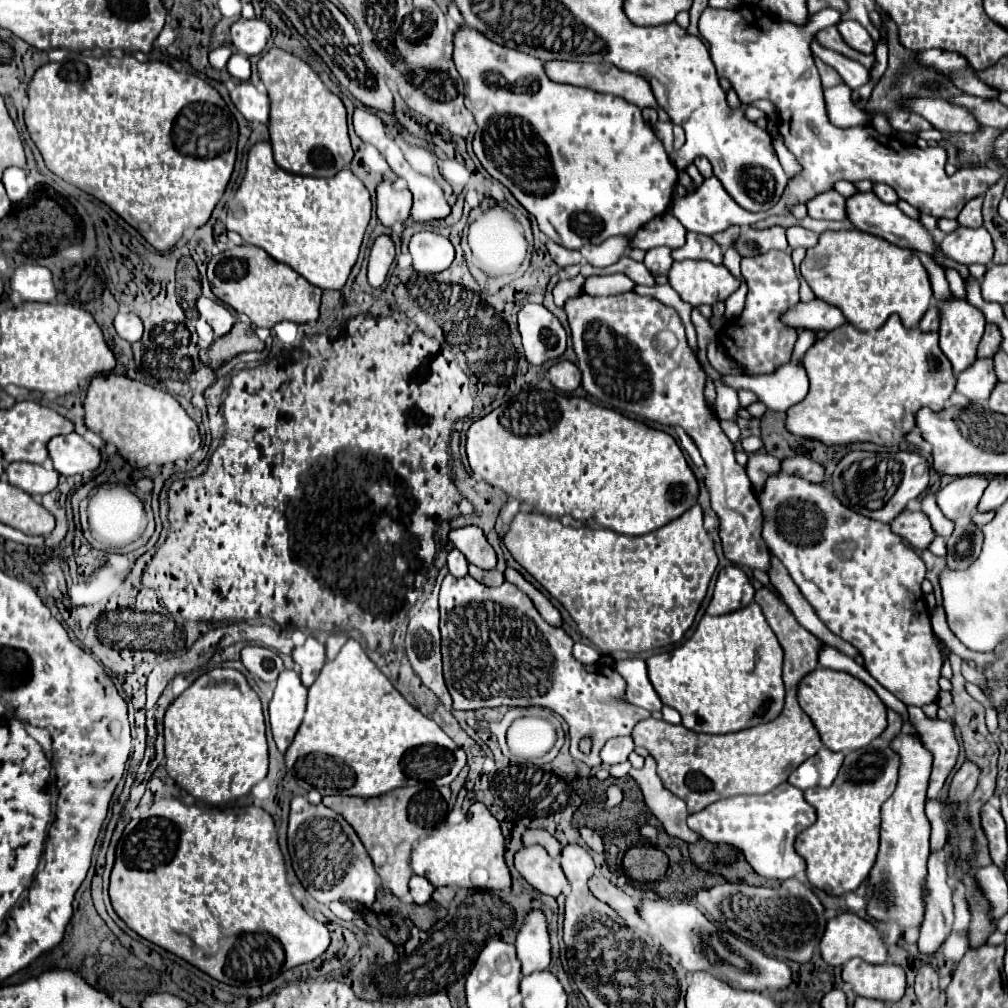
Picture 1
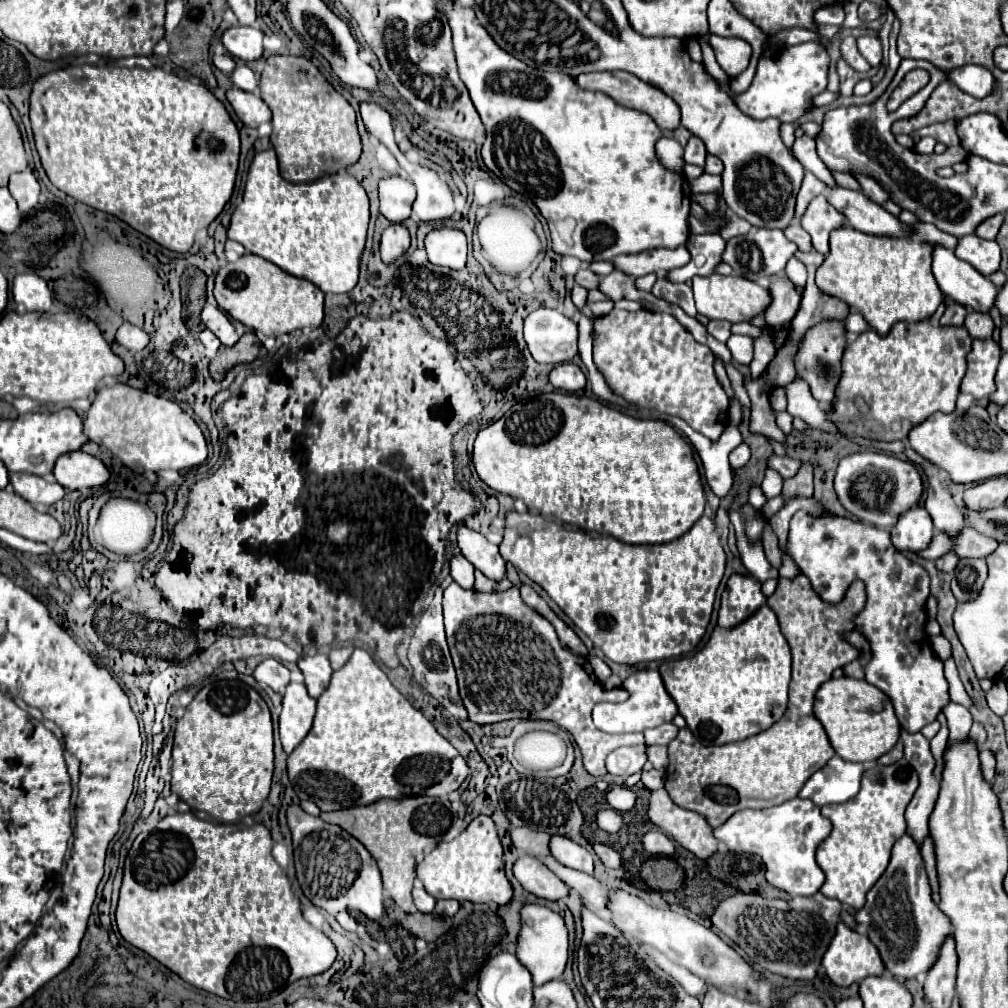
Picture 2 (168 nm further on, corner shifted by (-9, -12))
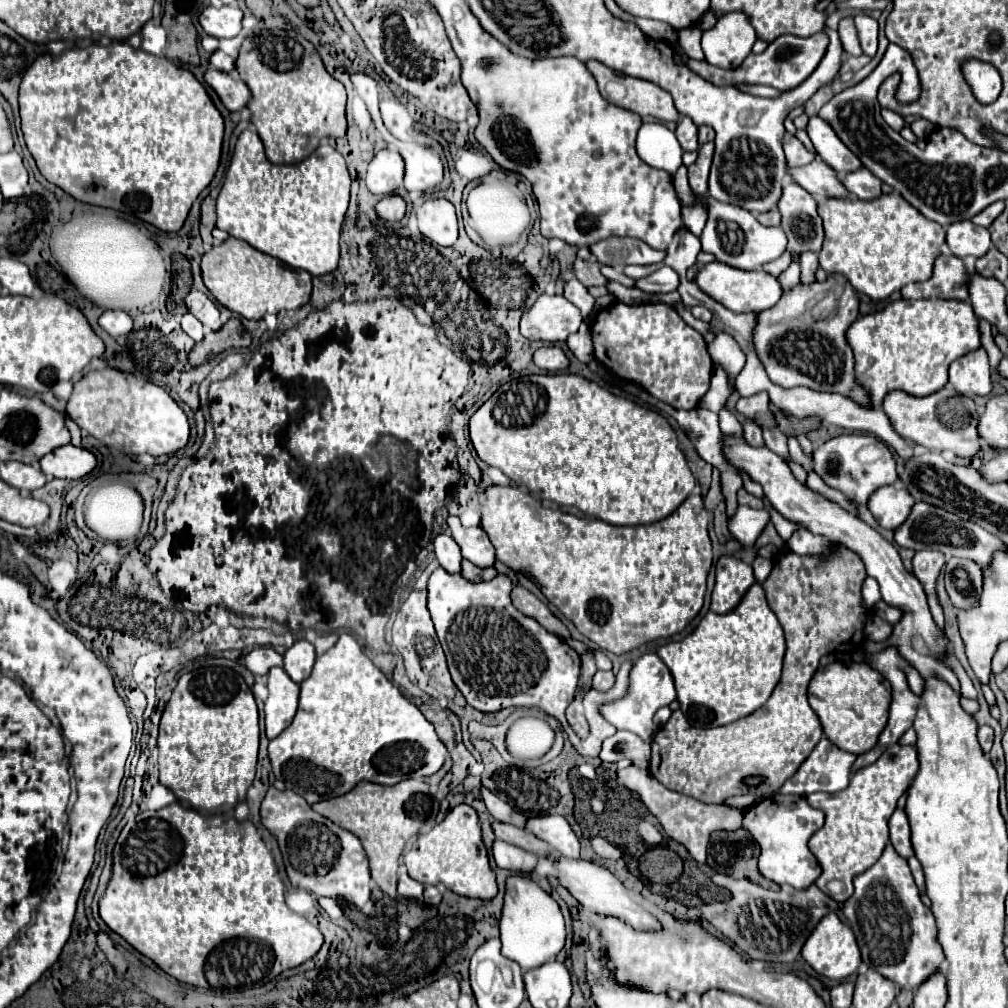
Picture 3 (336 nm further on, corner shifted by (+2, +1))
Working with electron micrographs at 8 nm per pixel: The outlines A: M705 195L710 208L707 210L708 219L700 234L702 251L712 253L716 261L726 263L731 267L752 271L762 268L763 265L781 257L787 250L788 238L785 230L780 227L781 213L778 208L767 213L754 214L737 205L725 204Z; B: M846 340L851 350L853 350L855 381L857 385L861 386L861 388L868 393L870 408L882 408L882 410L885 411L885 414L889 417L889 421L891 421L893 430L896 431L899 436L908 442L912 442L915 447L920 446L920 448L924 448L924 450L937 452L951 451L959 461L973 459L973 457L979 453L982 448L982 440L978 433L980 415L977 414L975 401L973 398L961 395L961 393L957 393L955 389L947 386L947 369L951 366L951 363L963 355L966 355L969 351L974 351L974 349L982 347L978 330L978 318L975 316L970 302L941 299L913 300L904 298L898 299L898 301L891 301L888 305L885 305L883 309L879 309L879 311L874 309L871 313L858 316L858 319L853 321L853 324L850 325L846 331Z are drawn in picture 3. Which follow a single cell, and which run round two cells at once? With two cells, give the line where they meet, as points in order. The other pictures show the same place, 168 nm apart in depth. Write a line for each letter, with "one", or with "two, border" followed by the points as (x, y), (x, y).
A: two, border (756, 214), (755, 217), (763, 224), (779, 226)
B: two, border (947, 386), (922, 396), (911, 395), (902, 390), (892, 390), (882, 400), (882, 407)

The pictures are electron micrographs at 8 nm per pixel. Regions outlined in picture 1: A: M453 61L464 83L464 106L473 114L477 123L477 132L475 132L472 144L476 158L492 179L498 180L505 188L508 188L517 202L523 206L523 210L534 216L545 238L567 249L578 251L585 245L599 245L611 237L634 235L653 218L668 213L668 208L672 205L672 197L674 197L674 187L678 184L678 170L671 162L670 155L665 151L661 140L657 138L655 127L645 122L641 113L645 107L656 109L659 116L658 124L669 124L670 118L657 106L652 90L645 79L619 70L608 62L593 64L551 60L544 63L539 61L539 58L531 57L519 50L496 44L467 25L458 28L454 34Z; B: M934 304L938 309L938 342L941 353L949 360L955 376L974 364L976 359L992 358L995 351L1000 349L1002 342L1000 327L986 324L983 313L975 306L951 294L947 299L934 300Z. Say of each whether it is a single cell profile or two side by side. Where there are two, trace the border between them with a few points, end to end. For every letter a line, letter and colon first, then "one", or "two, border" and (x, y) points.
A: two, border (544, 63), (543, 72), (552, 81), (571, 83), (602, 93), (611, 93), (642, 108)
B: two, border (986, 324), (976, 345), (976, 358)

